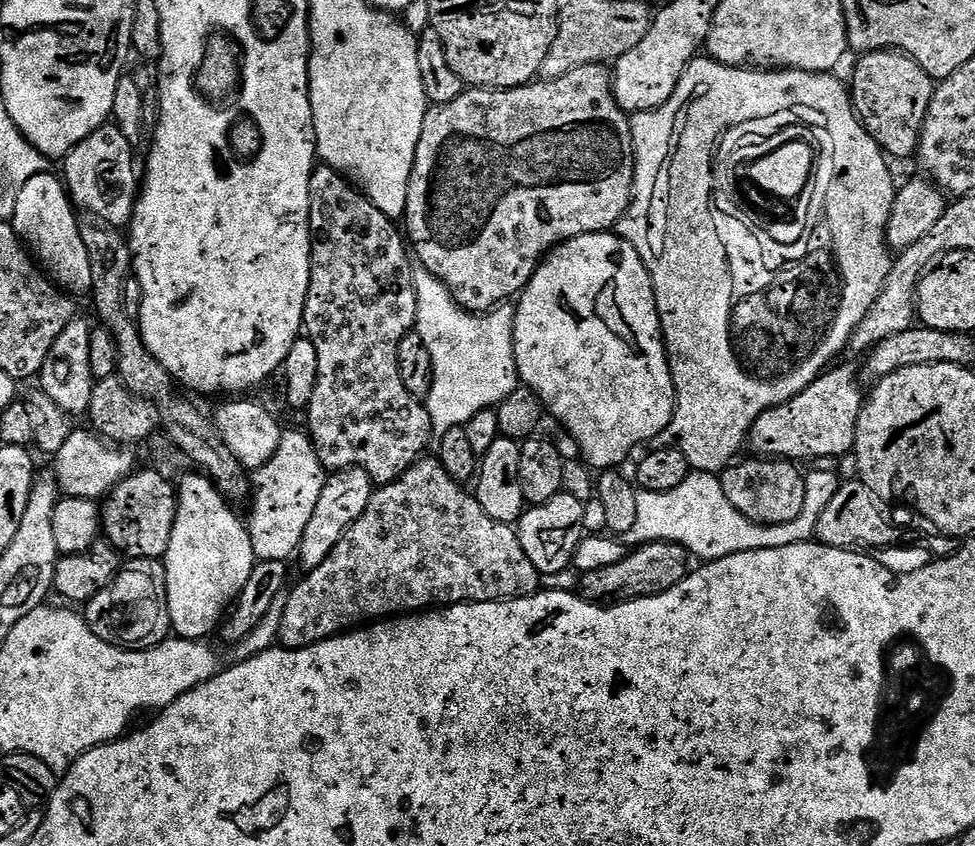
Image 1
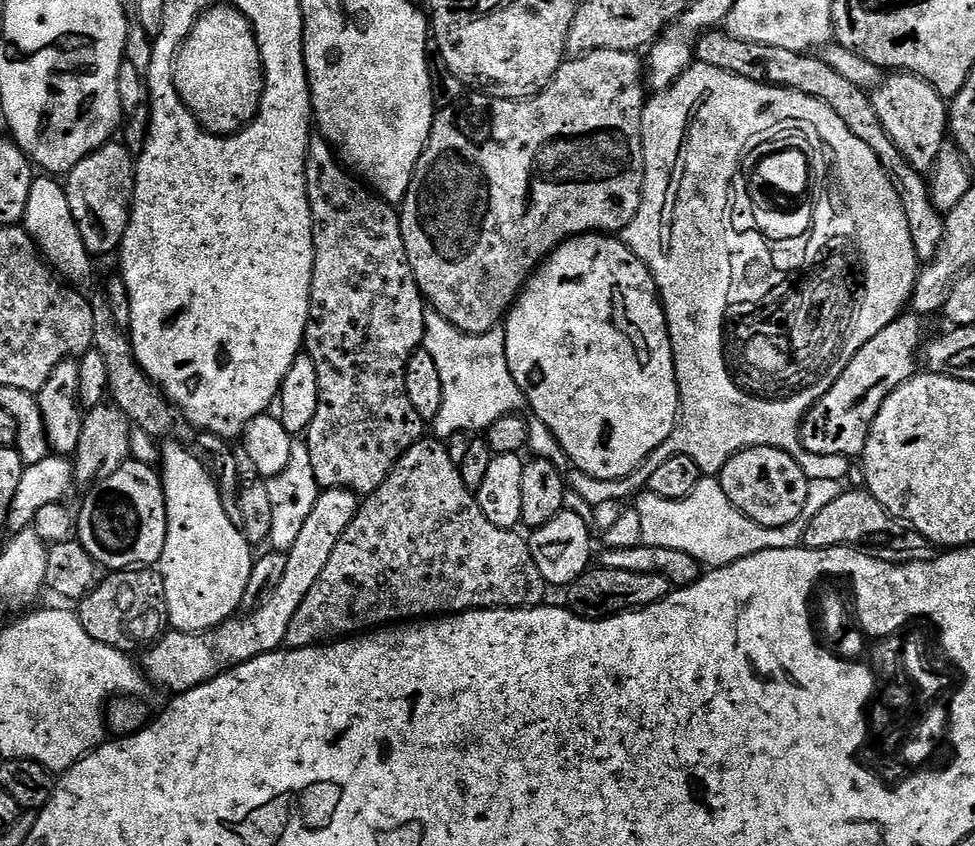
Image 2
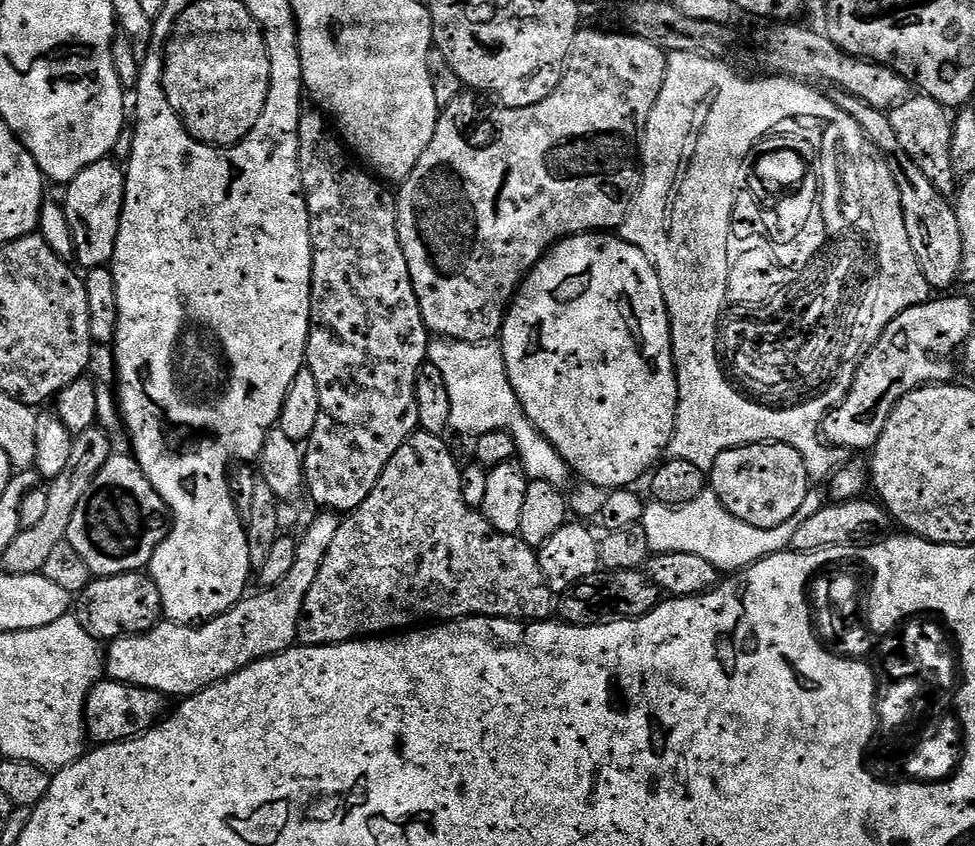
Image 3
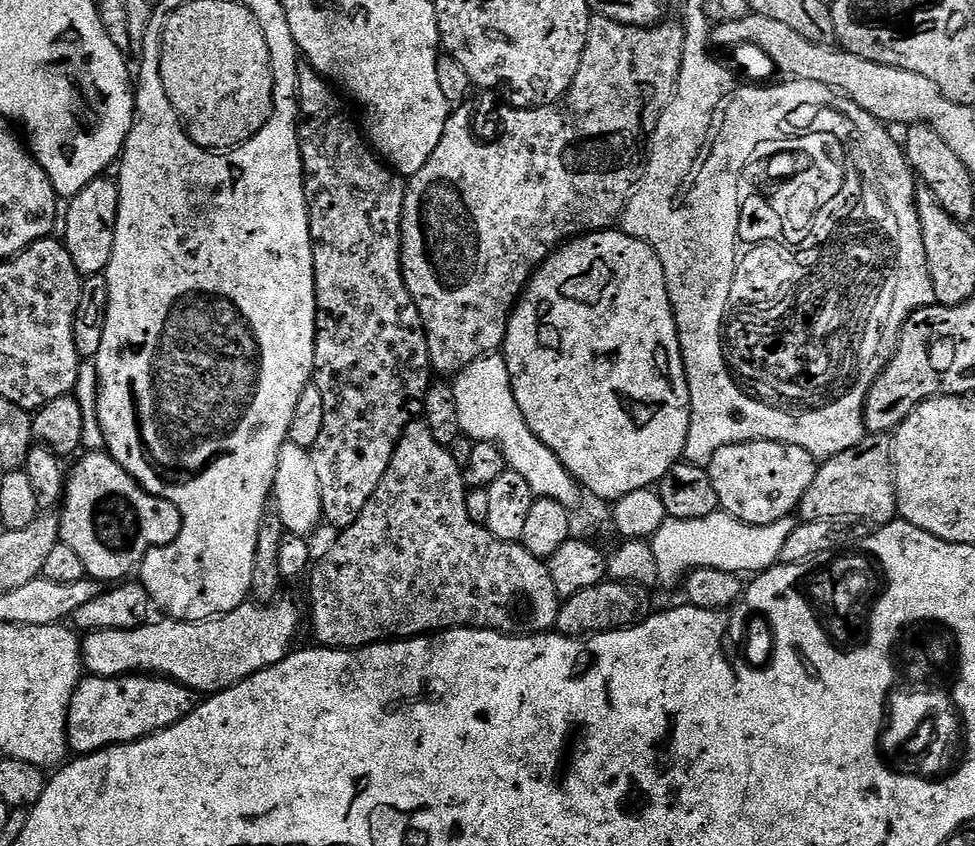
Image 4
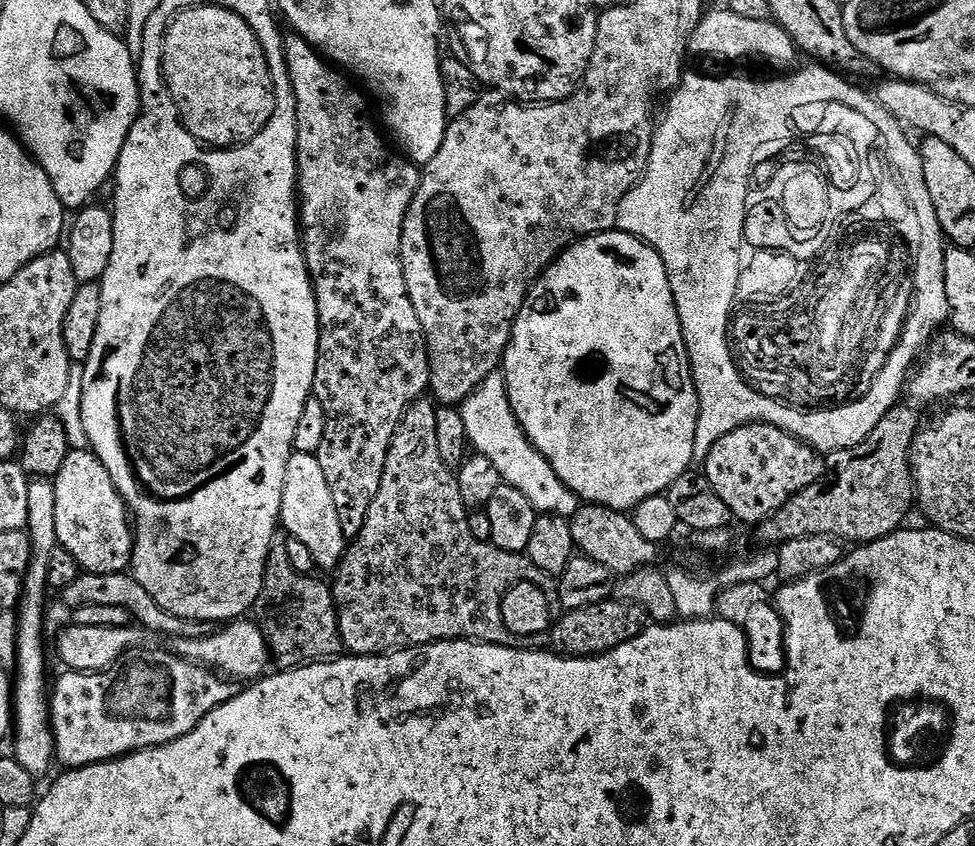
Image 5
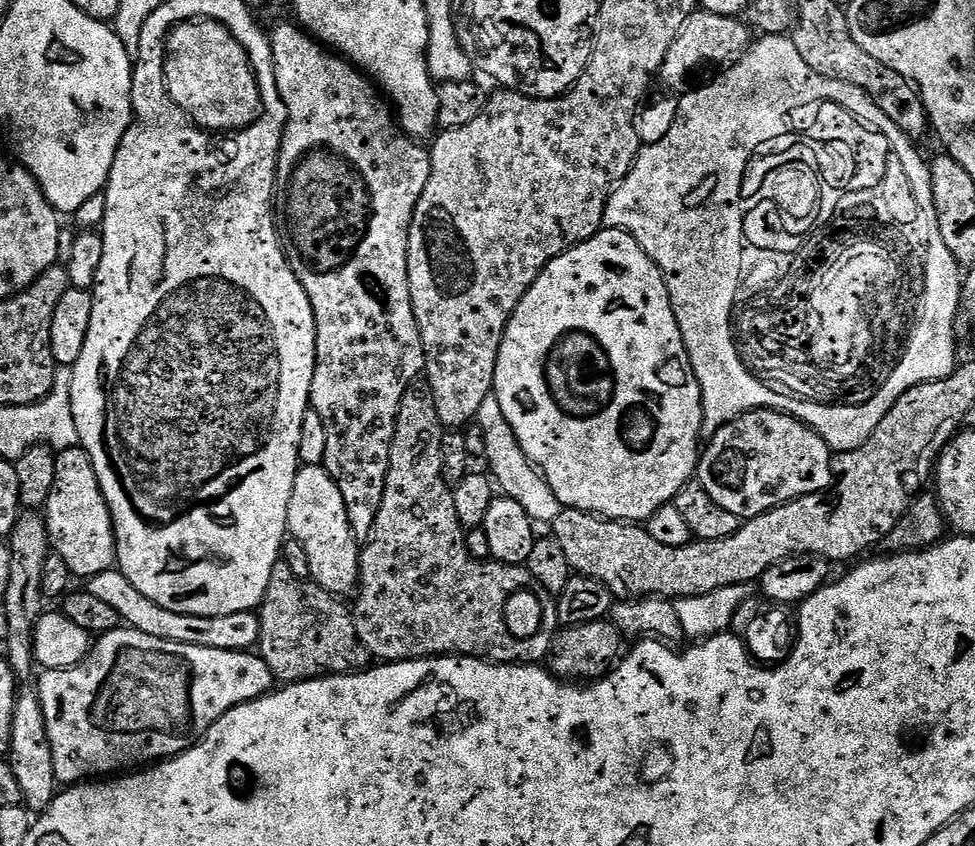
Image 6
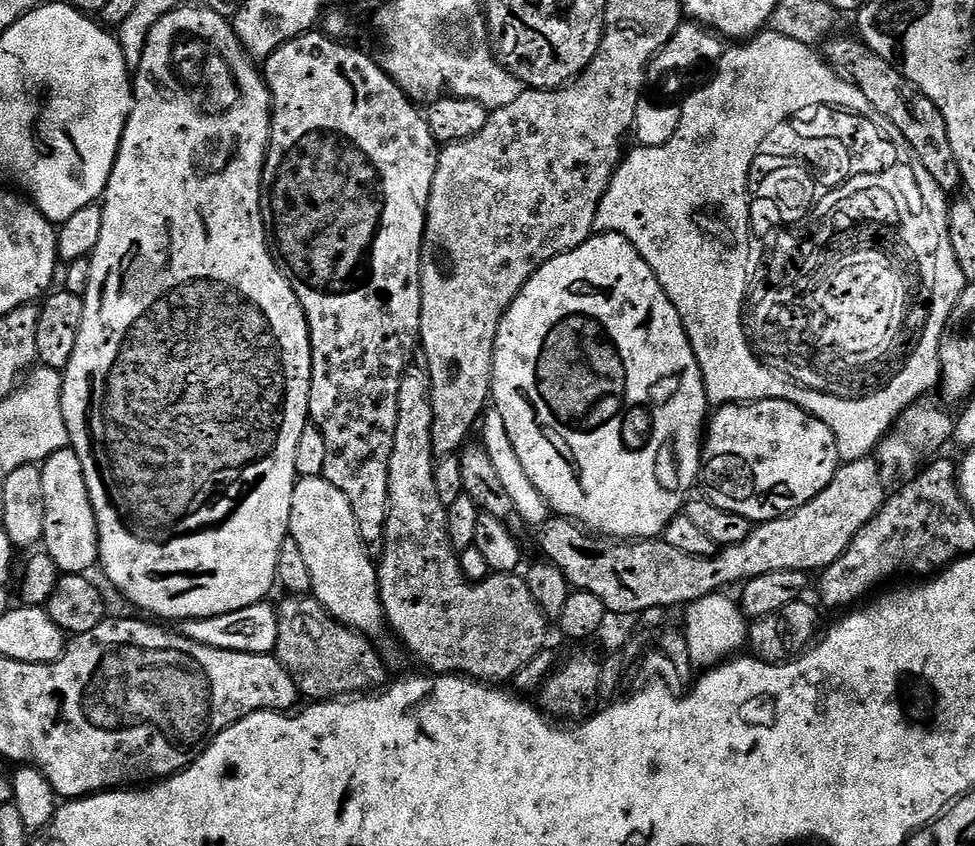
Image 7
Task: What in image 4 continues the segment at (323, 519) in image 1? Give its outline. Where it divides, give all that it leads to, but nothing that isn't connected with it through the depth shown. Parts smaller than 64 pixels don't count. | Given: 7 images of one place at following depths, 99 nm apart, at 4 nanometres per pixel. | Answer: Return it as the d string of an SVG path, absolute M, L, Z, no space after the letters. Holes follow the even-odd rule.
M276 598L271 601L272 604L269 608L263 608L260 604L252 604L253 602L245 602L239 604L235 610L232 612L227 612L224 616L217 616L214 620L174 620L171 618L160 618L160 620L155 624L155 622L149 622L141 626L140 628L135 628L134 630L98 630L97 632L87 633L82 640L82 664L85 669L89 668L89 673L92 676L106 676L109 678L115 678L117 676L130 676L133 674L151 674L154 676L162 676L170 680L176 681L178 684L184 685L185 688L192 689L193 693L196 694L211 694L213 692L221 692L227 688L232 688L240 680L245 680L250 678L254 674L261 672L263 668L269 668L274 666L278 662L282 662L287 658L288 653L293 651L294 644L292 644L292 639L296 636L296 631L300 628L300 608L292 600L280 600L281 598Z

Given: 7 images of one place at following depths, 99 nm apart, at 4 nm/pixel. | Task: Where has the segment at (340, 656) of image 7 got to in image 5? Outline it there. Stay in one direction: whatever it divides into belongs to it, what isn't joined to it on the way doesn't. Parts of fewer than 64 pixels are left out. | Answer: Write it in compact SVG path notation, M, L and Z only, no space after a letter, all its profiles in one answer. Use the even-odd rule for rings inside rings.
M273 540L268 555L268 565L264 571L264 585L254 605L254 620L259 624L271 659L280 663L281 669L302 668L306 664L323 664L335 660L345 651L344 643L338 630L336 599L332 597L331 587L316 580L315 575L303 576L294 566L290 566L290 557L286 554L284 540Z

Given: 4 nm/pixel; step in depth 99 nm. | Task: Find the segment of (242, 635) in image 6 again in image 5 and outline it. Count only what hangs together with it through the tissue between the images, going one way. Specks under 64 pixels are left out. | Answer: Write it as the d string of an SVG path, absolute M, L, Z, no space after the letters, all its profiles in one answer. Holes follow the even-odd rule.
M84 572L70 586L62 590L64 600L69 604L69 609L75 610L82 606L122 606L132 616L133 621L141 629L149 633L161 632L164 636L171 638L198 638L199 636L209 636L214 630L213 625L199 620L183 620L158 606L154 598L146 591L146 586L142 586L136 577L128 572L119 572L118 574L94 574L93 572Z

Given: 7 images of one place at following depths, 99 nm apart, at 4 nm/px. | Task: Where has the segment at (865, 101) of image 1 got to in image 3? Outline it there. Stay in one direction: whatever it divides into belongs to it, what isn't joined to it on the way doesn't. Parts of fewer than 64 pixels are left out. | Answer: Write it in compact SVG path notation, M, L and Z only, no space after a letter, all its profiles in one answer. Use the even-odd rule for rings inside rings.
M912 94L896 108L891 109L888 112L888 117L894 126L894 131L896 137L898 137L898 143L902 145L902 150L906 150L906 154L910 154L910 158L914 158L914 163L918 165L918 170L922 170L922 174L926 174L926 178L930 178L930 182L934 182L934 186L942 195L951 197L957 191L958 177L952 161L952 125L954 120L950 115L949 109L942 107L934 98L923 94Z

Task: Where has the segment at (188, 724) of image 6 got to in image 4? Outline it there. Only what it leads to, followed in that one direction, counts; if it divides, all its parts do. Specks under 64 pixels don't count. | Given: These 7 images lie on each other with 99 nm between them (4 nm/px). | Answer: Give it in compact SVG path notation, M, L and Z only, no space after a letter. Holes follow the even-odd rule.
M133 674L84 678L68 707L68 747L73 753L87 754L100 752L113 744L129 744L176 724L193 707L192 689L162 676Z

